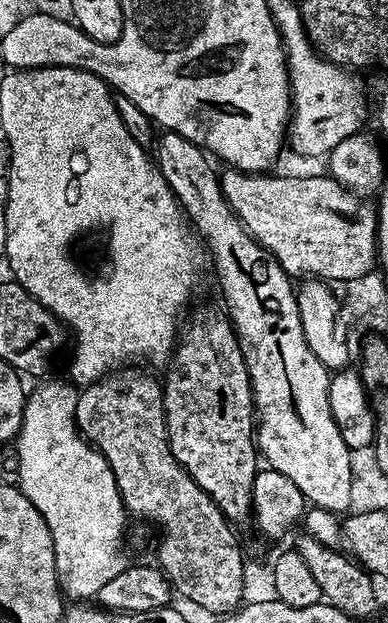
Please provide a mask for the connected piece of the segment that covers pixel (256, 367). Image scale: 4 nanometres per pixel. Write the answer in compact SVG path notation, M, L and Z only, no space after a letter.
M162 130L155 139L155 162L161 176L167 181L167 185L173 191L173 196L177 198L177 202L181 204L181 210L187 216L188 222L191 224L192 230L197 231L205 238L205 243L209 246L209 251L213 254L213 263L217 266L217 279L221 282L221 291L225 294L225 303L229 306L227 310L228 318L231 320L233 330L237 332L237 339L241 343L241 352L245 358L245 364L249 370L249 380L253 386L253 405L255 408L255 442L260 458L265 459L270 468L279 473L283 473L283 477L291 477L291 481L295 481L295 485L299 485L299 493L303 493L303 497L314 507L322 507L334 513L345 513L349 511L351 505L351 457L349 446L343 441L343 433L339 433L339 425L335 425L333 414L331 413L331 401L329 400L329 381L331 371L326 364L319 361L319 357L315 357L315 353L311 353L311 349L307 345L307 337L303 337L303 321L299 317L299 305L297 304L297 292L295 290L294 280L289 278L289 274L285 272L279 265L279 261L270 251L265 251L253 240L249 232L239 221L239 217L231 209L231 205L227 205L227 201L223 197L223 189L219 178L218 168L213 168L214 164L207 158L206 152L202 151L191 141L187 141L187 137L179 137L179 133L174 131Z

